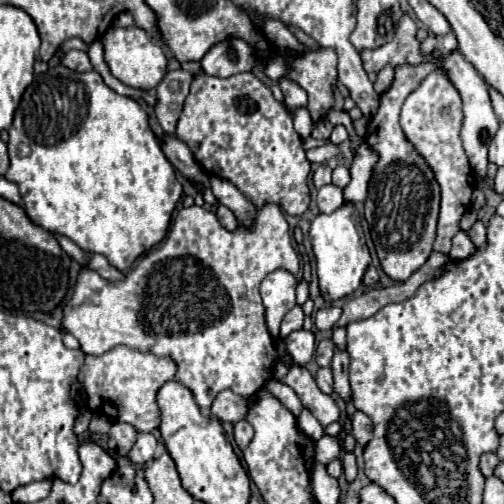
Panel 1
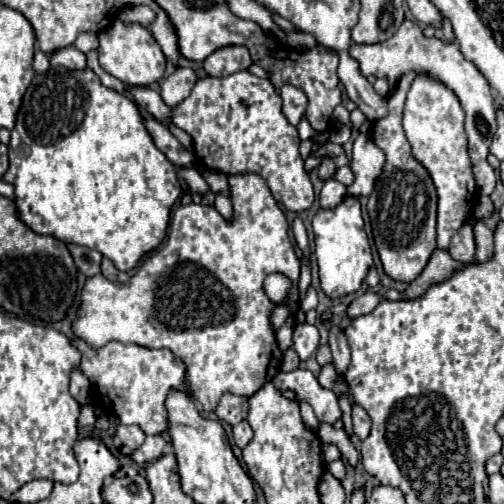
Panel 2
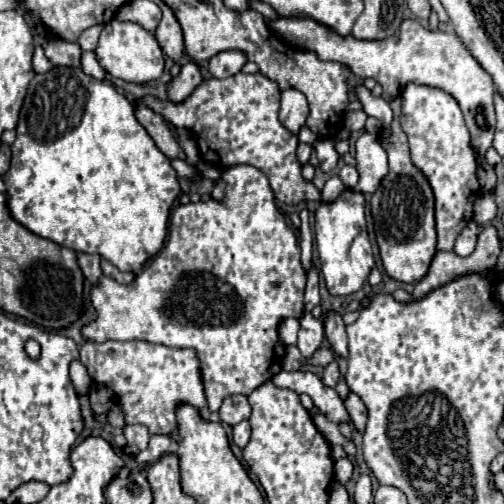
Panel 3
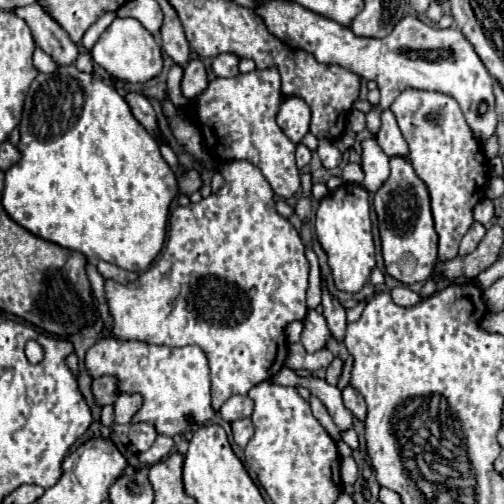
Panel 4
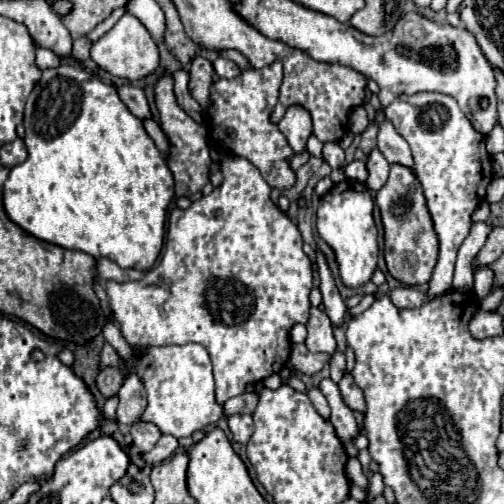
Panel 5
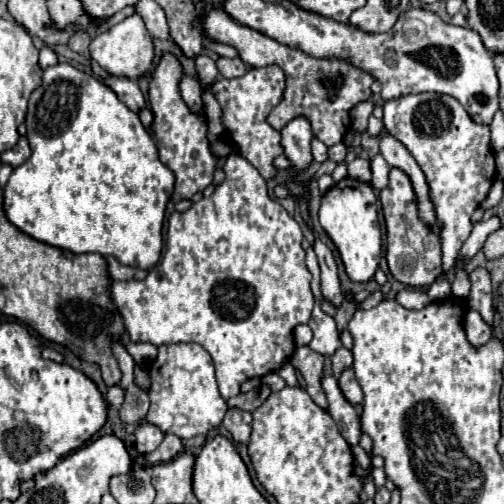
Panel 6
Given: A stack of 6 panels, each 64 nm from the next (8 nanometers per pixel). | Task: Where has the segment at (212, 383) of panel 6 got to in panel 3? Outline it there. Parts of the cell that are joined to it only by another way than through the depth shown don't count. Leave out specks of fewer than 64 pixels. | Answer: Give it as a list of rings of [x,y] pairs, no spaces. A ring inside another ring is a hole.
[[[108,340],[102,344],[84,342],[80,348],[80,362],[86,366],[92,380],[106,384],[124,412],[126,424],[142,424],[150,434],[172,434],[176,430],[176,408],[180,404],[192,404],[198,410],[206,408],[206,396],[200,376],[200,362],[194,350],[176,350],[168,346],[158,346],[150,342],[116,342]]]

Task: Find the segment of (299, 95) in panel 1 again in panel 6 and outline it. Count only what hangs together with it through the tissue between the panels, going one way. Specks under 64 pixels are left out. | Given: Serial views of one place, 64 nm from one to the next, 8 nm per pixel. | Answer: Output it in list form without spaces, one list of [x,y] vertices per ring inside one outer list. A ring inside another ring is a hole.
[[[296,116],[292,118],[282,130],[282,146],[284,146],[284,154],[292,160],[294,164],[294,172],[304,170],[310,162],[312,162],[312,154],[310,154],[310,142],[314,138],[310,122],[304,116]]]

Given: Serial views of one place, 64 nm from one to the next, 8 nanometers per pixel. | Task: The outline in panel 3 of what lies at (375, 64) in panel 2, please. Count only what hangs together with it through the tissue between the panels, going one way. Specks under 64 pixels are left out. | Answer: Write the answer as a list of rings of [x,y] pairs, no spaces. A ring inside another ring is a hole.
[[[280,18],[270,22],[270,28],[284,42],[316,52],[322,60],[334,60],[350,66],[350,70],[360,78],[374,78],[382,84],[382,98],[392,102],[408,82],[428,84],[446,90],[460,104],[466,128],[470,130],[470,144],[476,152],[480,186],[484,192],[492,192],[496,186],[494,168],[484,160],[486,150],[492,146],[496,116],[494,116],[494,82],[484,72],[484,68],[470,56],[466,46],[454,32],[430,32],[418,20],[404,20],[394,36],[384,40],[356,40],[354,36],[342,38],[334,30],[310,20],[310,18]]]

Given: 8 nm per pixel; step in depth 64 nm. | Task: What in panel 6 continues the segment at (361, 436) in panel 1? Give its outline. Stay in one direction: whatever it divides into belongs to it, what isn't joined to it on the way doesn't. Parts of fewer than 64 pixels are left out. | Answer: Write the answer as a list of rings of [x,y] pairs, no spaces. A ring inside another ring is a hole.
[[[344,370],[342,372],[342,376],[340,376],[340,380],[338,380],[338,384],[340,384],[340,390],[342,390],[342,394],[344,394],[344,398],[352,404],[352,406],[356,406],[356,404],[362,404],[362,398],[364,398],[364,394],[362,394],[362,388],[360,388],[360,384],[356,382],[356,378],[354,378],[354,370]]]

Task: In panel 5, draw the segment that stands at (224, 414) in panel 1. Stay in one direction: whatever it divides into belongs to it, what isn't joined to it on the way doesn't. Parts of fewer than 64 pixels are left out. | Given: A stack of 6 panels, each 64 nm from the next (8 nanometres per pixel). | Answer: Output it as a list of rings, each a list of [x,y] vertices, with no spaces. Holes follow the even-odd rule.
[[[244,392],[240,396],[230,398],[224,402],[224,416],[234,416],[234,414],[252,414],[254,408],[258,406],[258,394],[256,392]]]

